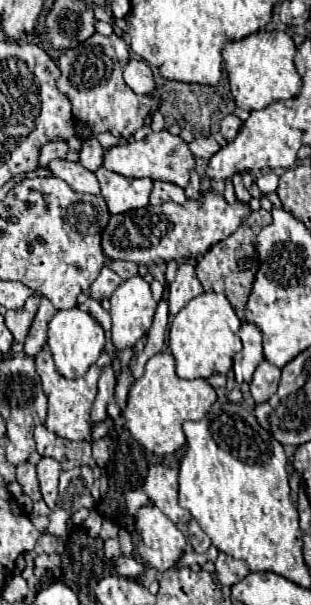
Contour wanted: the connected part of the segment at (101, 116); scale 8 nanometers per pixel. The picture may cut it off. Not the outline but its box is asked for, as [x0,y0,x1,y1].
[56,33,160,139]

